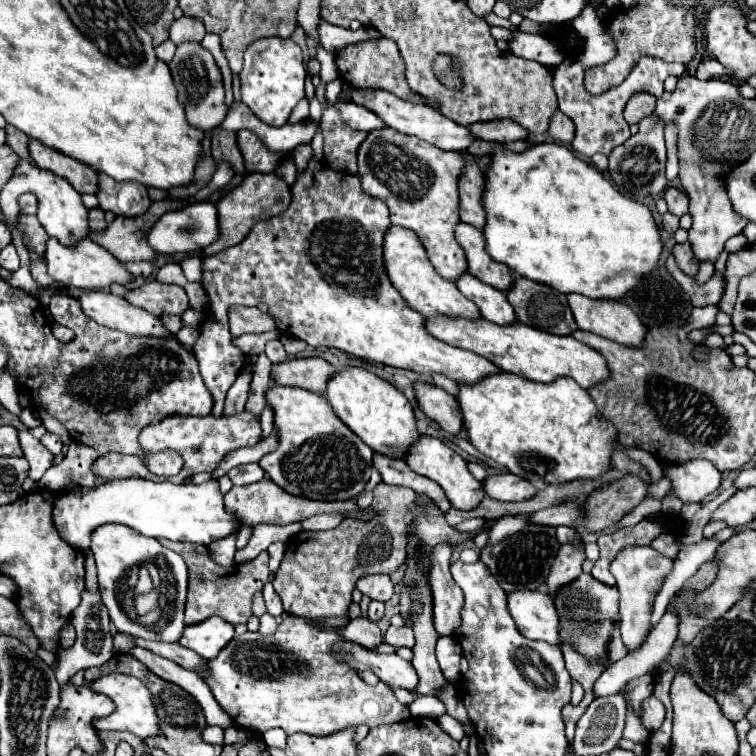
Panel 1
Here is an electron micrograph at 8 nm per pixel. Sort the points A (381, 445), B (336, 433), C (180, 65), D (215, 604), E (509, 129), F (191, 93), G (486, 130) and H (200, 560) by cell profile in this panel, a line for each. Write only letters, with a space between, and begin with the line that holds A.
A
B
C F
D H
E G

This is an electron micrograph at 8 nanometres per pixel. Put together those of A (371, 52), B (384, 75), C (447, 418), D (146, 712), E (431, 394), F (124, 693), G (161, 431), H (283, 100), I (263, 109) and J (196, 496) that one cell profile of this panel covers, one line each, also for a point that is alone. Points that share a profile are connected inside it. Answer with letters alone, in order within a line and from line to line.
A B
C E
D F
G
H I
J

